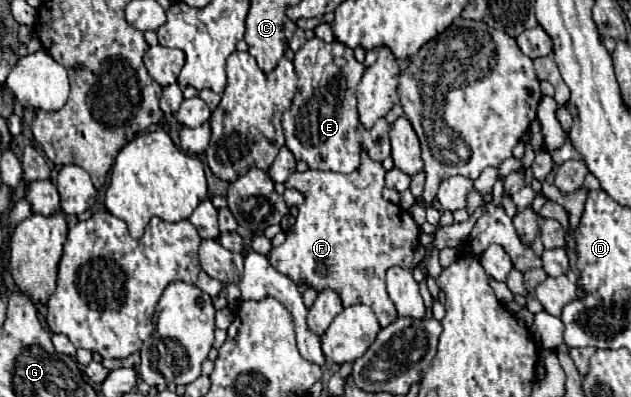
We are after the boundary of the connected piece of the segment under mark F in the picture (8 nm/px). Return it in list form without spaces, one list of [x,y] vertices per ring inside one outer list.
[[[362,149],[362,161],[360,167],[350,173],[324,173],[324,171],[314,171],[308,169],[304,173],[292,173],[288,181],[284,183],[286,187],[292,187],[300,191],[304,197],[304,205],[298,209],[298,217],[294,227],[286,233],[286,241],[280,247],[274,247],[268,255],[270,263],[278,273],[290,277],[294,283],[304,283],[318,293],[322,289],[334,289],[342,297],[342,307],[350,305],[368,305],[380,321],[380,327],[390,325],[396,319],[396,309],[392,311],[392,301],[386,293],[386,283],[384,275],[390,267],[404,267],[412,269],[414,267],[414,249],[418,247],[418,237],[420,237],[420,227],[412,219],[412,215],[398,205],[384,201],[380,195],[384,189],[384,167],[382,163],[370,159],[366,149]]]

